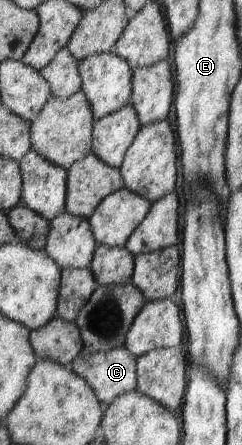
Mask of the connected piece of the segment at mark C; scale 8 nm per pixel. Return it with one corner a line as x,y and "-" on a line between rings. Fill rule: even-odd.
125,346
108,352
83,352
70,368
89,382
105,408
123,394
138,390
137,358

